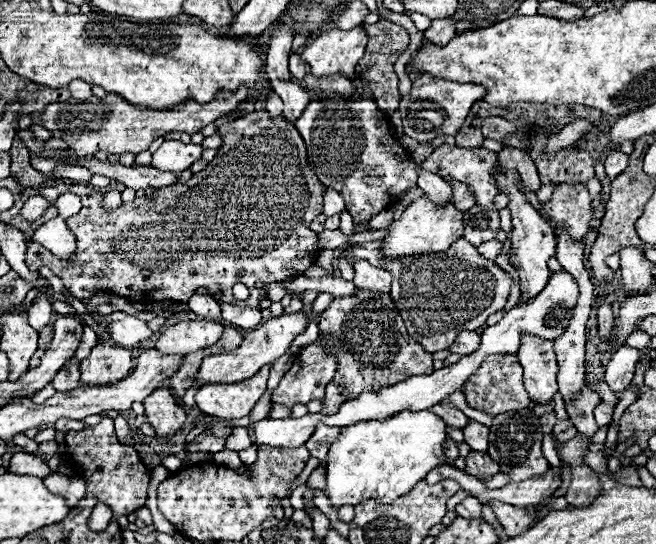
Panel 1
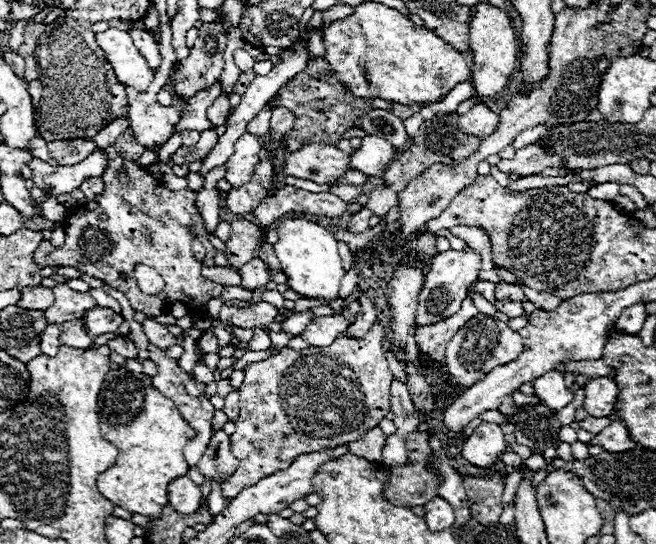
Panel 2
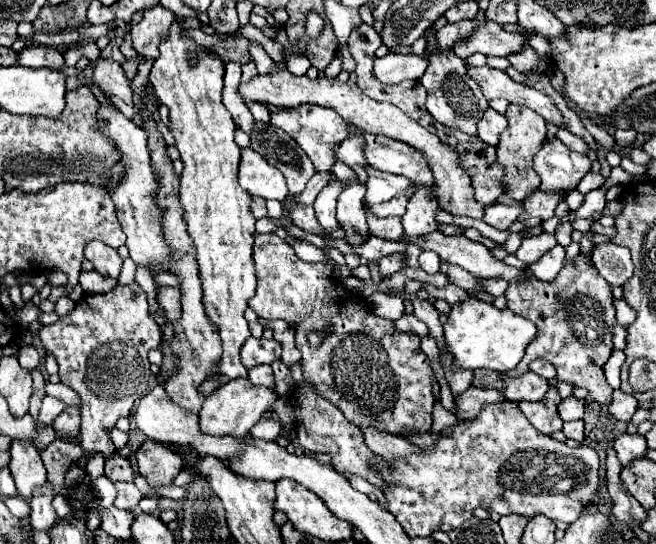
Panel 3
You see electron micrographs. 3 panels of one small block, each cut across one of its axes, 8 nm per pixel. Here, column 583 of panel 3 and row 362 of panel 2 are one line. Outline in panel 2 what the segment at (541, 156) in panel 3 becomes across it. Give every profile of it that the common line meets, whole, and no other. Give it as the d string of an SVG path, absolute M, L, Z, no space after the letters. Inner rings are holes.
M148 344L148 358L158 366L158 374L152 376L152 386L154 386L156 390L164 392L164 396L168 396L168 398L176 404L176 408L178 408L178 412L184 416L184 420L188 420L188 424L192 424L192 428L196 428L196 436L188 442L188 448L184 450L184 456L186 456L188 464L190 464L190 466L196 466L198 460L200 460L200 456L204 454L204 448L206 448L208 442L210 442L210 436L212 436L212 416L214 416L214 408L212 408L210 400L204 396L206 384L196 382L190 372L182 370L174 358L166 356L166 352L160 350L160 348L156 348L154 344Z

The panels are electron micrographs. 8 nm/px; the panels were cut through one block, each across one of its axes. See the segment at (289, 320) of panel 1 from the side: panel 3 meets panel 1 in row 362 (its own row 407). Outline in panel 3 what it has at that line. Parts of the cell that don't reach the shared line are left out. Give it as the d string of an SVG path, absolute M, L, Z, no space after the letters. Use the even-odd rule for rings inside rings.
M236 378L230 380L228 384L216 388L202 404L202 410L198 414L200 422L200 432L212 434L212 436L234 436L234 438L244 438L248 430L266 416L268 408L272 410L276 402L276 392L272 388L262 388L262 386L252 386L250 380L246 378Z

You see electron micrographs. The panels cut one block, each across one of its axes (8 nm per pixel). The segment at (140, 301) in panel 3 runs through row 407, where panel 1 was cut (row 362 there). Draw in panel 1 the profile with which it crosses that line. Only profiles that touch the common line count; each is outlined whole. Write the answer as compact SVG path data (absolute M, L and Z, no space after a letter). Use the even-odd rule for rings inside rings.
M96 344L80 364L80 382L86 386L116 384L134 370L132 352L110 344Z

